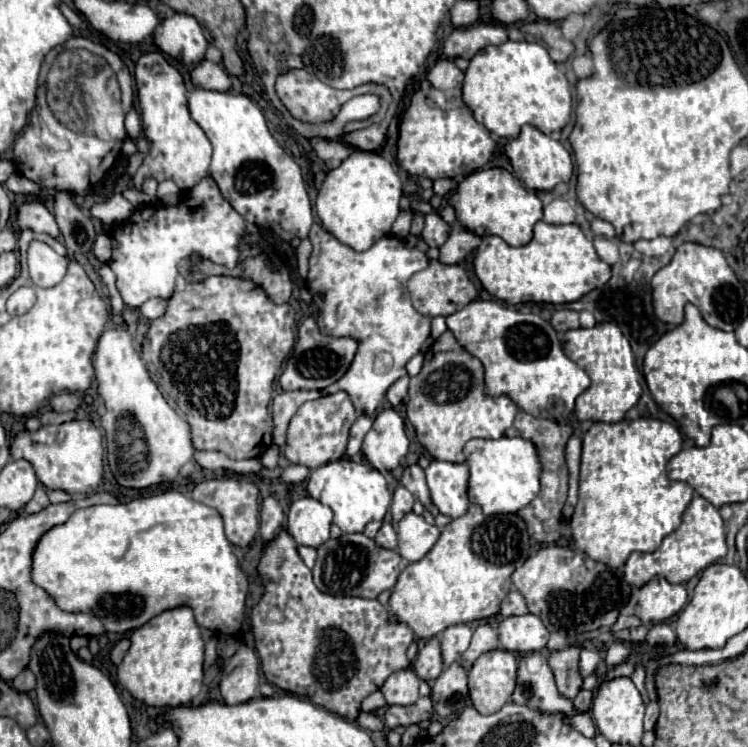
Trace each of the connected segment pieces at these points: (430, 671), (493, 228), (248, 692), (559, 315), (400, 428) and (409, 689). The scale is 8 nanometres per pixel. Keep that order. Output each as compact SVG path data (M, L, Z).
M437 637L429 639L421 647L421 651L413 663L413 671L427 683L435 681L435 677L439 677L439 673L443 671L443 657L441 657L441 645L439 645Z
M493 167L471 173L449 195L449 203L455 207L457 221L475 235L497 235L511 247L527 245L533 237L533 227L543 219L543 203L535 191L527 189L509 171Z
M241 645L237 653L225 663L221 675L221 695L227 705L247 703L255 697L259 685L259 659L255 651L247 645Z
M559 309L551 317L551 325L559 333L565 333L569 329L579 329L579 313L571 309Z
M383 409L377 413L371 431L363 439L361 451L381 473L401 465L409 451L409 439L405 435L405 423L395 409Z
M411 669L393 673L381 693L389 705L411 705L419 699L419 677Z

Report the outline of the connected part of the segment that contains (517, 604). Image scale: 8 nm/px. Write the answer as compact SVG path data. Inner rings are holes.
M511 589L509 595L503 599L501 603L501 611L499 611L503 617L511 617L511 615L525 615L527 613L527 605L525 605L525 599L523 595L517 591L517 589Z

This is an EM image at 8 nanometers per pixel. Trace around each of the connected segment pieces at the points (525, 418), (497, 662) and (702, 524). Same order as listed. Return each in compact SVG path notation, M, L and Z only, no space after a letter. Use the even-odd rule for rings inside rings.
M519 411L511 429L507 429L505 433L507 437L521 437L531 441L537 451L539 451L539 461L541 461L541 491L539 495L527 505L523 507L517 515L525 521L529 535L539 541L539 543L555 543L561 537L561 509L563 503L567 499L567 461L565 461L565 445L569 441L569 437L573 435L573 427L571 425L563 425L551 419L539 419L533 417L525 411Z
M495 649L481 655L469 671L469 697L473 707L483 715L497 713L511 699L515 673L517 659L513 653Z
M697 495L685 509L681 527L675 529L671 535L667 535L657 551L629 555L625 563L625 581L635 589L643 587L655 575L663 575L669 583L687 583L699 571L703 571L711 563L717 563L725 555L727 555L727 543L725 543L723 519L707 499Z

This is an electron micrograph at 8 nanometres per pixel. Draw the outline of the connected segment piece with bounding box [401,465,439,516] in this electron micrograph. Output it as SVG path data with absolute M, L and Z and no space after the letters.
M407 465L401 473L401 485L407 487L415 499L419 499L423 503L423 507L427 511L431 511L433 516L439 514L439 510L433 507L431 503L431 497L429 497L429 489L427 489L427 483L425 483L425 475L423 475L423 469L419 465Z

